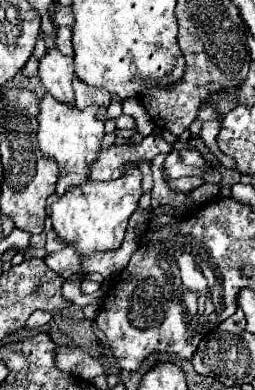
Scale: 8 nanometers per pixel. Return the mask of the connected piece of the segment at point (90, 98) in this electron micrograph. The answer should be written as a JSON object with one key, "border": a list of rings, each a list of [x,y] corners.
{"border":[[[74,79],[74,93],[76,93],[76,105],[78,109],[86,109],[90,105],[98,105],[98,107],[108,107],[110,105],[110,97],[104,95],[104,91],[90,91],[86,83],[80,83],[80,79]]]}

